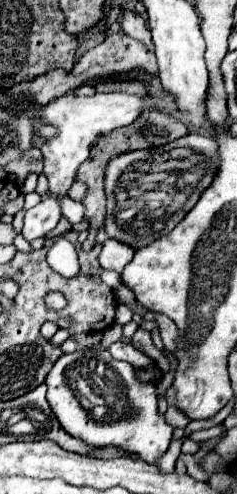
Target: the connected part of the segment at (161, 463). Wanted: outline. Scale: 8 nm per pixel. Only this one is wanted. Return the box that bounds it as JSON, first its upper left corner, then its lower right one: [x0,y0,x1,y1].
[157,439,181,473]

